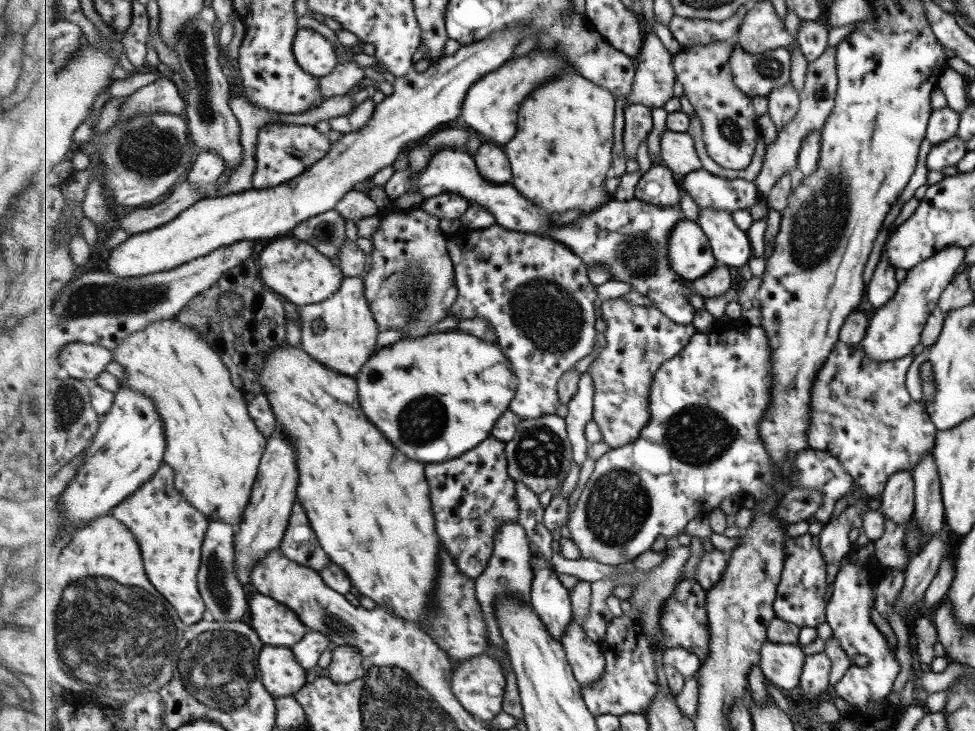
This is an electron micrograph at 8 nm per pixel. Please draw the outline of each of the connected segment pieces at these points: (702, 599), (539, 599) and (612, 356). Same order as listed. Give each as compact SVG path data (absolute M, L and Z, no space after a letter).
M683 580L666 600L660 614L660 628L666 648L687 648L706 662L710 658L711 629L707 610L708 590L697 580Z
M534 551L534 582L532 605L547 625L550 633L561 641L564 630L572 621L572 600L570 591L559 580L557 571L547 559L541 559Z
M623 297L601 304L601 327L606 346L594 359L588 371L595 381L594 422L610 450L638 440L651 420L650 390L663 364L682 353L699 332L694 324L673 322L655 305L635 306Z

